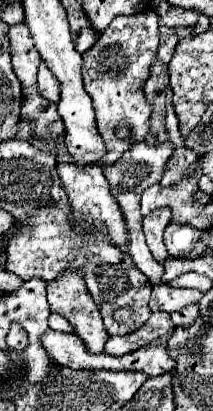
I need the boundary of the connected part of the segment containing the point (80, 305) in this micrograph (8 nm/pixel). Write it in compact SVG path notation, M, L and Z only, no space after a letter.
M68 269L56 281L48 283L48 303L52 313L60 313L74 327L74 335L78 335L84 341L90 353L104 353L104 343L108 341L108 333L104 331L98 307L92 303L92 297L88 295L88 289L84 287L84 279L80 271Z

